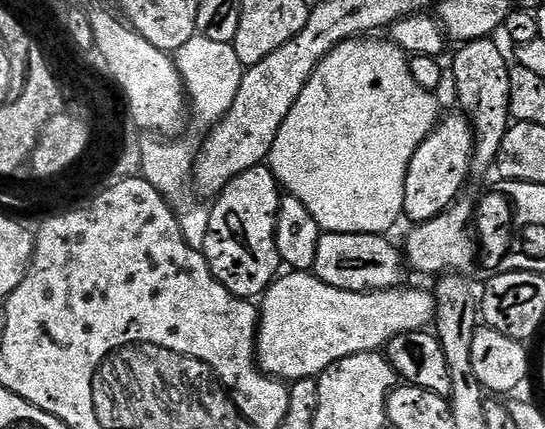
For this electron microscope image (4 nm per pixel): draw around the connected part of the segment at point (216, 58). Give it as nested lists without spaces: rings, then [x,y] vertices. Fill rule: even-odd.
[[[195,35],[177,49],[173,58],[185,85],[192,120],[194,117],[203,129],[213,128],[234,103],[245,70],[233,44],[213,42],[206,36]]]

